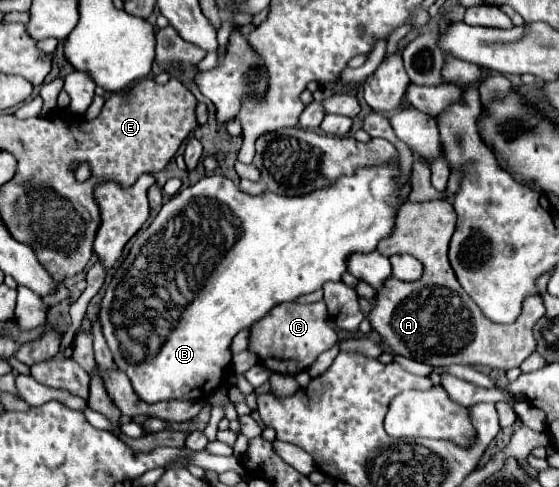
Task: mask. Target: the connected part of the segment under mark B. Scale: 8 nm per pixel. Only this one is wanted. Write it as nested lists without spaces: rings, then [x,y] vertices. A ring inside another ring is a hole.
[[[395,160],[395,162],[389,162],[389,164],[381,164],[381,166],[359,168],[359,170],[355,170],[355,174],[341,176],[335,184],[331,184],[327,188],[321,188],[321,190],[315,190],[311,194],[303,194],[303,196],[279,196],[279,194],[271,194],[271,192],[265,192],[263,196],[249,196],[249,194],[241,192],[239,186],[235,186],[229,178],[225,178],[221,174],[205,176],[197,184],[177,192],[171,200],[167,200],[161,206],[155,220],[137,236],[137,240],[133,242],[127,258],[123,260],[119,270],[113,274],[109,286],[105,290],[105,296],[101,300],[99,320],[101,320],[101,326],[103,326],[103,334],[107,338],[107,344],[113,352],[115,366],[129,376],[135,394],[147,404],[161,402],[163,398],[165,400],[171,400],[171,398],[193,400],[193,398],[203,396],[203,400],[207,400],[225,382],[225,376],[229,374],[229,362],[231,362],[229,346],[231,346],[233,336],[239,330],[245,330],[245,328],[253,326],[273,306],[277,306],[281,302],[295,302],[299,296],[305,296],[309,292],[319,290],[327,280],[341,282],[341,276],[347,270],[347,258],[351,254],[373,252],[377,248],[379,240],[387,238],[393,232],[397,210],[409,200],[409,198],[401,198],[401,186],[403,186],[401,168],[399,168],[399,162]]]

